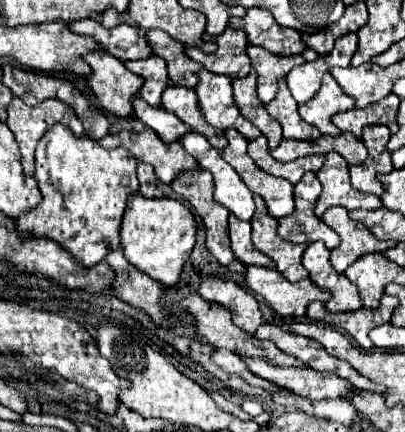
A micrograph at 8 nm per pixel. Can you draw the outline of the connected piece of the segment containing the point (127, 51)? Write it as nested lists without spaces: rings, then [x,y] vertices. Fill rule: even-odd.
[[[81,19],[69,23],[69,27],[73,33],[95,37],[107,53],[121,61],[145,59],[153,55],[153,49],[149,49],[149,41],[145,41],[145,33],[137,27],[119,25],[113,29],[105,29],[97,19]]]

